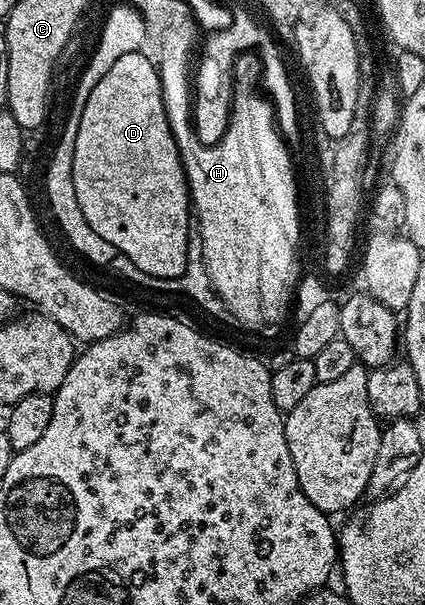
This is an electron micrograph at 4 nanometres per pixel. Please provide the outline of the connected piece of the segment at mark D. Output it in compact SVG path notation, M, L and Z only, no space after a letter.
M124 54L91 90L75 122L73 180L75 197L79 201L79 209L83 209L83 217L87 217L87 225L91 225L99 237L111 241L118 255L127 257L135 269L143 269L143 273L153 278L179 278L188 261L191 200L181 153L164 109L156 65L146 54Z

